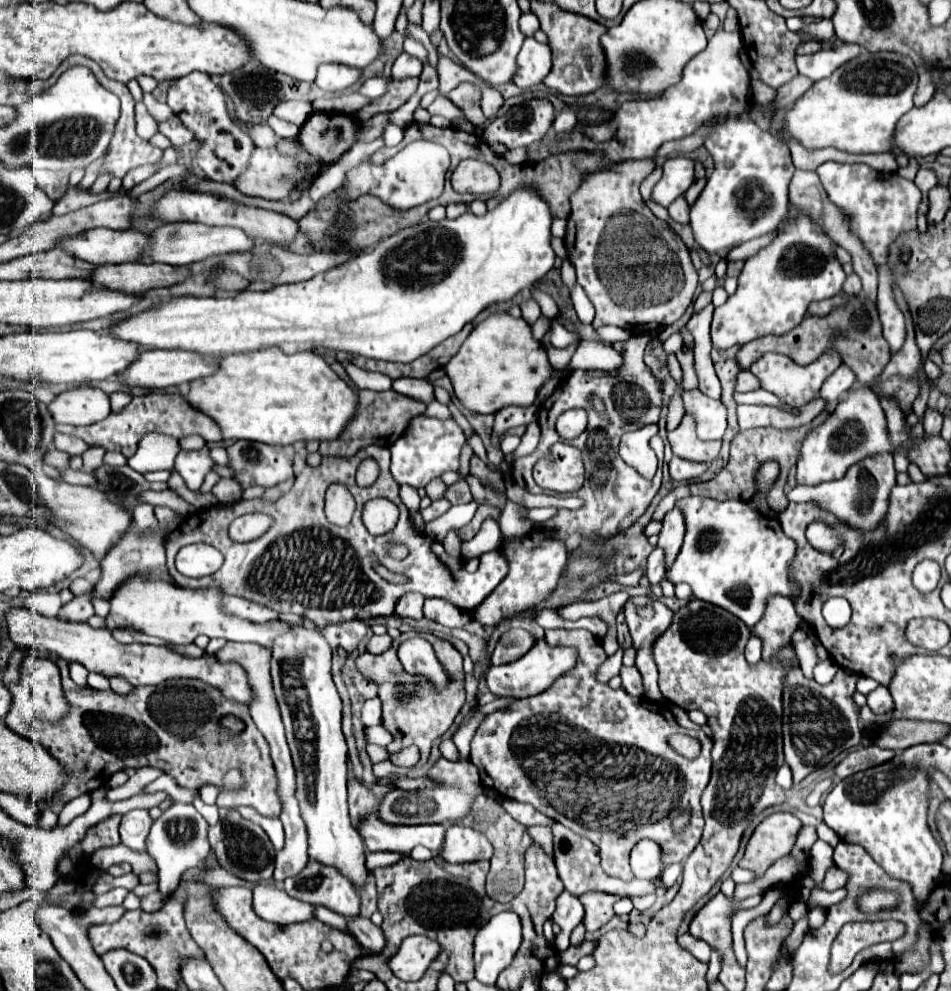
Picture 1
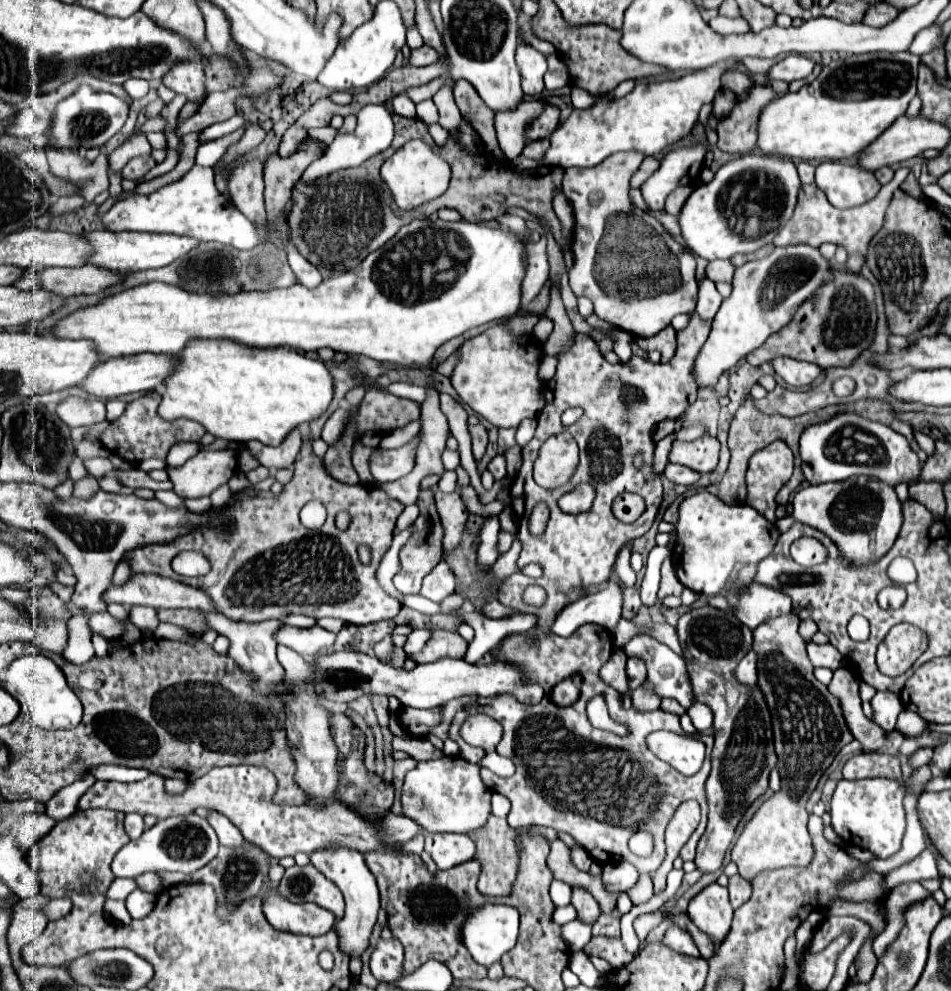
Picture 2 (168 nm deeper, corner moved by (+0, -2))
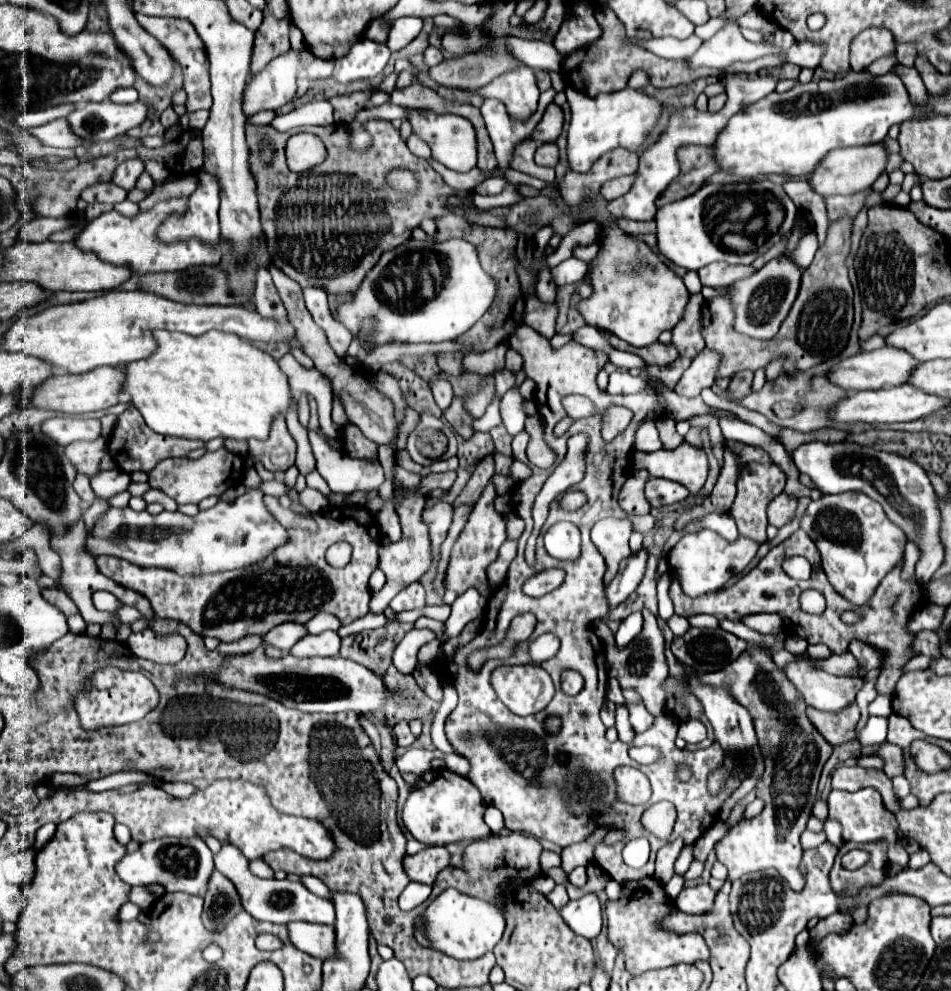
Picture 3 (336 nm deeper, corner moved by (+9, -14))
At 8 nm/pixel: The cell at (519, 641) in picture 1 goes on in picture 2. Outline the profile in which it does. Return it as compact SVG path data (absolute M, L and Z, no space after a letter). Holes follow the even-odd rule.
M608 582L602 590L590 592L578 602L566 606L556 617L552 630L560 636L570 636L582 624L600 624L614 630L622 616L622 588L618 582Z

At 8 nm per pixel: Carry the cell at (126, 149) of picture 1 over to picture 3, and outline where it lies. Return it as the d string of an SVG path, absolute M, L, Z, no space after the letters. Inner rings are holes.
M131 159L119 164L113 172L113 184L125 188L125 190L133 190L137 178L141 176L141 172L145 171L144 163L139 159Z

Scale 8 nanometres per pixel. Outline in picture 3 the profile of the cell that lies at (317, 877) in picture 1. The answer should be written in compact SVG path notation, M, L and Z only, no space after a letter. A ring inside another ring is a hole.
M223 842L221 850L215 854L215 868L223 872L229 880L233 880L243 908L255 918L255 920L265 920L273 924L289 924L293 920L303 920L303 922L317 922L317 924L335 924L333 916L333 904L327 898L319 898L311 892L301 882L291 882L291 880L263 880L257 878L253 872L249 872L249 860L241 854L239 848L233 848L233 844Z

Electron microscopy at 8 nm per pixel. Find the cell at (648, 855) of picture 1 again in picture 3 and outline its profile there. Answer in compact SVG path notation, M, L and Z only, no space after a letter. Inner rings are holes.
M587 894L579 900L569 900L567 906L559 910L567 926L577 932L577 936L585 936L587 940L595 940L601 932L601 906L595 894Z

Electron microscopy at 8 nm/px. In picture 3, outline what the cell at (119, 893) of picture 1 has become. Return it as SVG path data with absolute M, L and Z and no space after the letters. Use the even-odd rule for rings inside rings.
M135 886L135 888L131 888L131 892L129 892L129 900L133 902L133 904L137 904L143 912L145 910L149 910L149 906L155 902L155 898L147 892L147 888L143 888L143 886Z

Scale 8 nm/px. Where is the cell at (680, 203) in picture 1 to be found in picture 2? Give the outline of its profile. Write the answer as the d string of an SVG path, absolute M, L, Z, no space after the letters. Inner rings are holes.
M680 186L680 188L676 188L676 190L666 198L664 210L670 212L670 214L674 214L674 216L678 216L678 212L680 212L680 208L684 206L686 198L690 196L690 192L692 192L692 186Z

